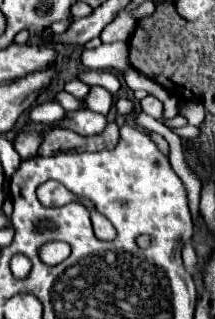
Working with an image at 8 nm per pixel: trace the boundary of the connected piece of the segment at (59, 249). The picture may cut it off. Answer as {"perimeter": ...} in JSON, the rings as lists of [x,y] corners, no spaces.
{"perimeter":[[[51,242],[51,244],[45,244],[43,248],[41,248],[41,252],[39,252],[39,256],[41,256],[41,260],[45,262],[45,264],[59,264],[59,262],[63,262],[67,256],[69,256],[69,246],[65,244],[65,242]]]}

